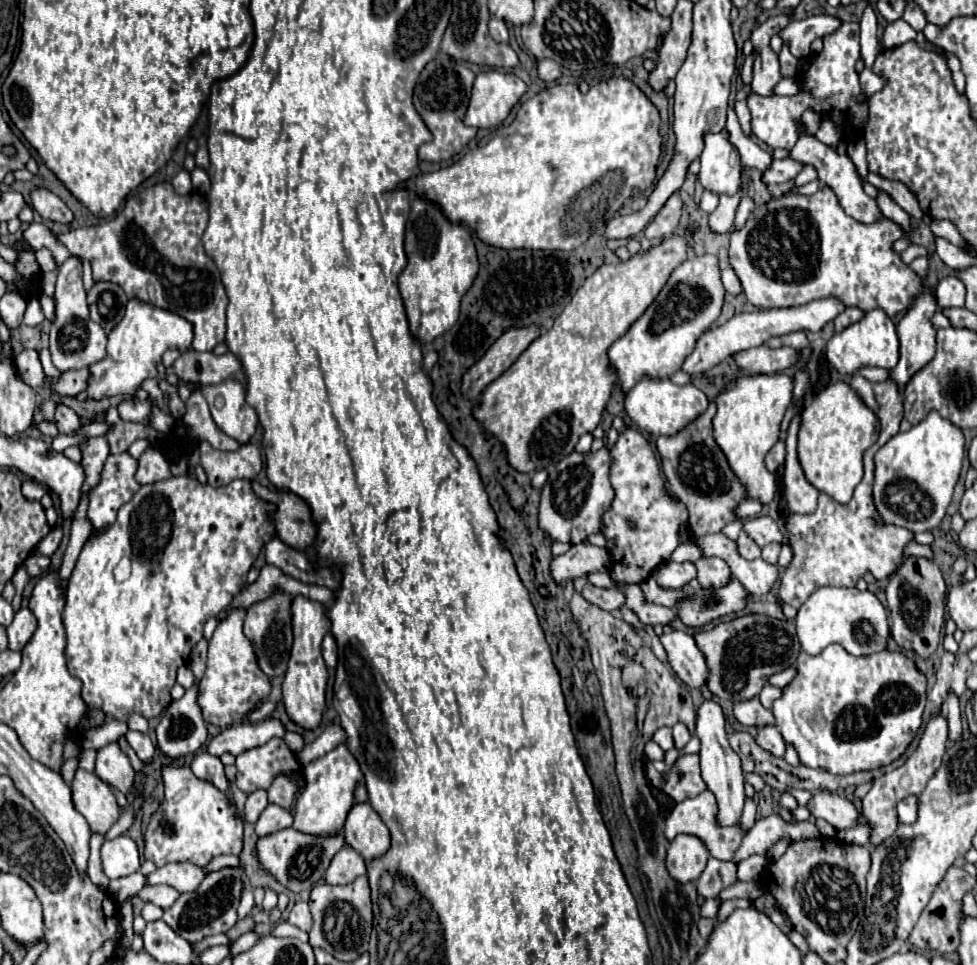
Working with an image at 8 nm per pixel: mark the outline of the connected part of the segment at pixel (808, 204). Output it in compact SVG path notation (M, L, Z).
M822 186L812 196L788 192L788 196L780 200L770 200L766 208L768 210L758 208L742 230L732 230L730 240L730 266L738 274L746 298L756 308L790 308L836 296L846 306L856 306L864 312L880 308L892 318L906 312L914 296L924 290L920 276L892 250L894 240L906 236L902 226L884 216L872 224L862 224L850 218L838 204L830 186Z

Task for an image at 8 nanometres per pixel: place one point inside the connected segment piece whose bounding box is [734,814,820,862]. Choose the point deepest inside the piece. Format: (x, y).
(767, 831)

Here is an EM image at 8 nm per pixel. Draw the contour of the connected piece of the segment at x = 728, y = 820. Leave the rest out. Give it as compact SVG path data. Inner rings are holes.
M706 700L698 710L698 722L696 722L696 736L702 742L700 750L700 764L702 764L702 778L708 784L710 792L716 796L718 802L718 824L720 826L734 826L740 820L742 806L744 806L744 776L742 776L742 764L738 754L730 748L726 738L726 720L722 714L722 708L714 700Z

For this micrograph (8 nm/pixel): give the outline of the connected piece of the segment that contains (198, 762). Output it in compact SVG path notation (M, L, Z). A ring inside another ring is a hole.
M202 752L202 754L198 754L198 756L192 760L190 770L196 774L196 778L200 778L200 780L204 780L204 782L210 782L210 784L216 786L220 792L228 792L228 780L226 780L226 776L224 776L224 766L222 766L220 758Z

